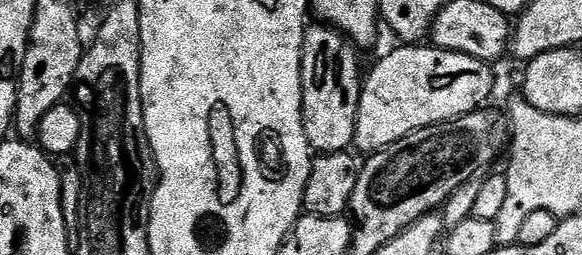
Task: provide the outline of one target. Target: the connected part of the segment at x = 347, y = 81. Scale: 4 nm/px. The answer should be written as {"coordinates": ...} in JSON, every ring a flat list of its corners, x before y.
{"coordinates":[[326,24,312,25,303,35,303,127,312,151,319,154,347,150,355,141,361,89,359,58,355,53,356,47,340,31]]}

